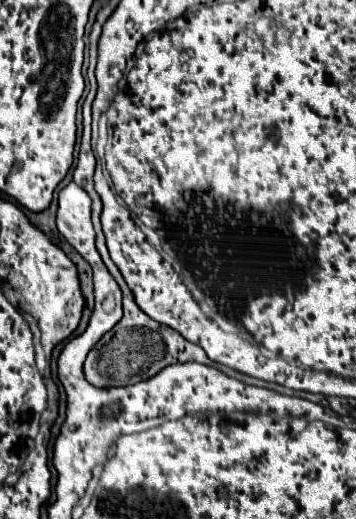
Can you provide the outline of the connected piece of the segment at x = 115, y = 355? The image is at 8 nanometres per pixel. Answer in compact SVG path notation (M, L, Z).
M124 316L116 328L106 332L98 344L88 352L84 362L84 376L90 384L96 388L112 388L112 386L130 386L138 384L142 380L152 378L162 368L178 362L200 362L206 366L212 366L214 362L206 356L202 348L196 344L190 344L188 340L182 340L178 332L172 330L172 338L162 338L160 334L162 324L154 324L150 316Z

